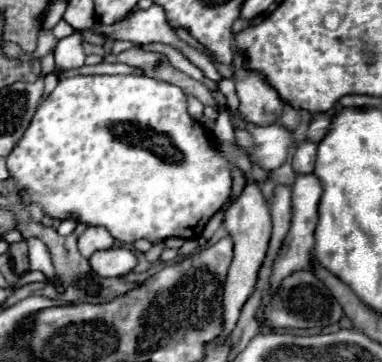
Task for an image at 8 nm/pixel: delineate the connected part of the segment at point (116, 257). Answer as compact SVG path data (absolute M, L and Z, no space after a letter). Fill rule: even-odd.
M126 247L96 251L90 257L90 265L100 277L124 277L136 267L136 263L138 263L136 253Z

